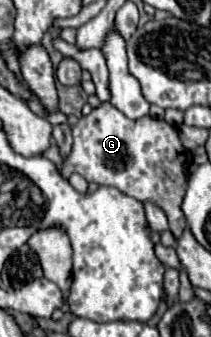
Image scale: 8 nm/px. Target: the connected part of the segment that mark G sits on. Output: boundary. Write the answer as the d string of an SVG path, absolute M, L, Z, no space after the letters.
M100 103L96 109L92 109L90 115L80 117L80 121L72 127L72 133L74 133L74 147L62 167L62 175L66 179L70 177L70 173L80 173L88 183L110 185L130 197L136 197L138 201L152 201L166 211L168 225L174 237L182 235L182 229L186 227L186 217L180 205L186 193L186 179L188 179L184 163L190 163L192 158L190 152L182 147L174 125L166 123L164 119L154 119L150 115L132 121L124 113L120 113L116 107L112 107L110 103Z

